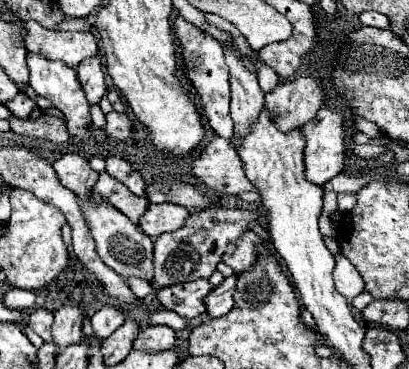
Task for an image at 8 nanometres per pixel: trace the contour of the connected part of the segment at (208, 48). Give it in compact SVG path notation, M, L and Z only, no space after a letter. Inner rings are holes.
M182 16L176 18L174 22L174 30L178 34L178 40L182 44L184 50L184 62L186 62L186 76L192 80L192 84L196 86L202 106L206 110L208 122L212 126L212 130L222 136L222 138L230 138L234 134L234 122L230 120L230 88L228 88L228 68L224 62L224 54L222 54L222 46L218 40L214 40L210 34L206 34L204 30L200 30L198 26L190 24L188 20L184 20Z

